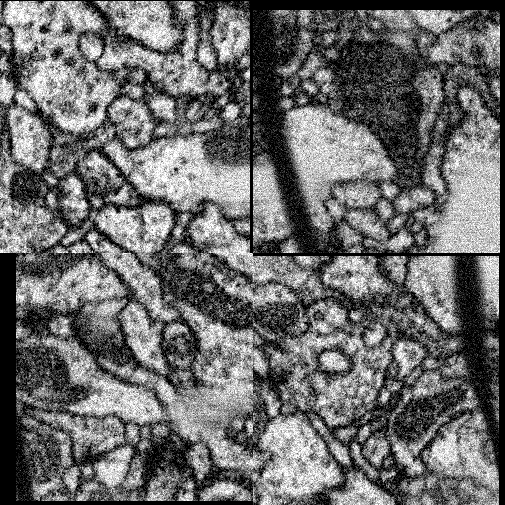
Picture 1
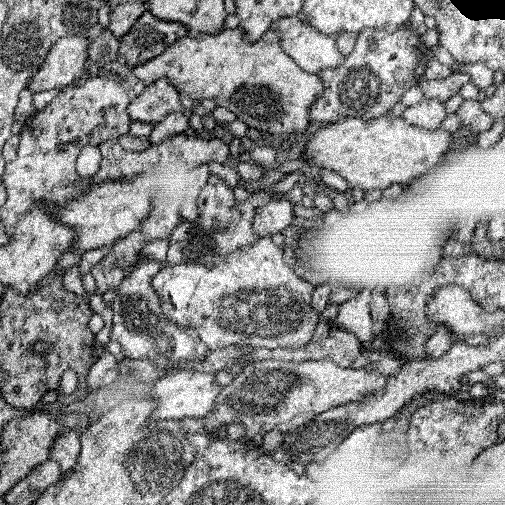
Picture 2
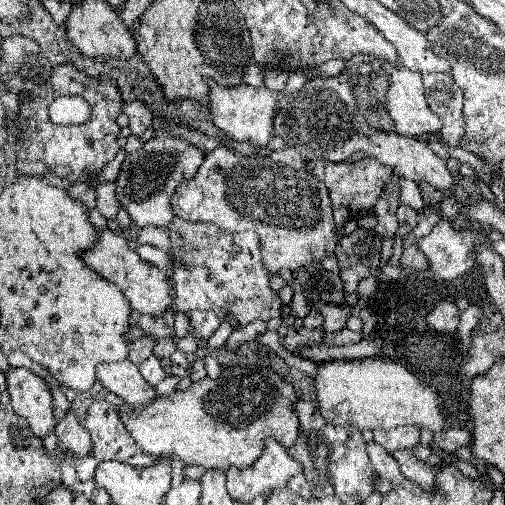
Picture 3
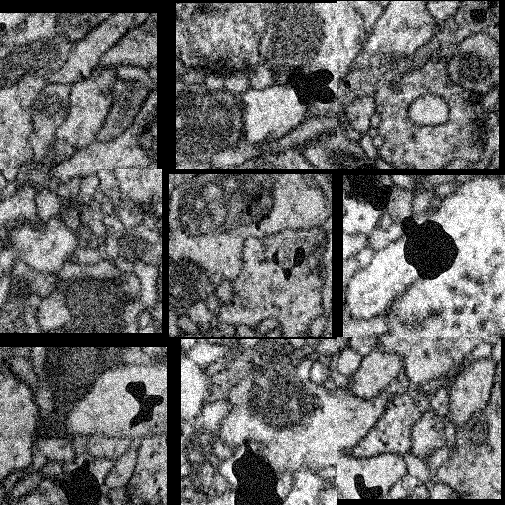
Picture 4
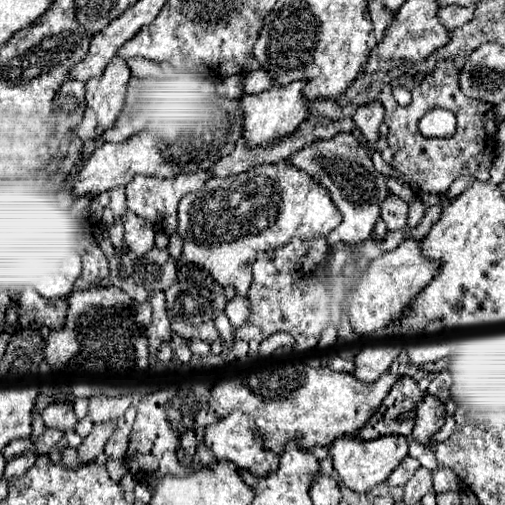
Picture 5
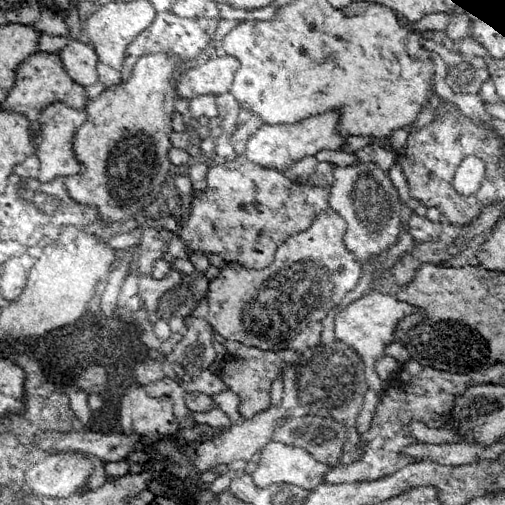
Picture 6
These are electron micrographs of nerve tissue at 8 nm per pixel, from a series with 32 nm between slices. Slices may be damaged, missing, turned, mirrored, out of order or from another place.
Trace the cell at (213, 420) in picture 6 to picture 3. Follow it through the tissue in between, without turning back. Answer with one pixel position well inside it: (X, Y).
(408, 190)

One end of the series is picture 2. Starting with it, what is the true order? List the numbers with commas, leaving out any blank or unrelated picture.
2, 1, 5, 4, 3, 6

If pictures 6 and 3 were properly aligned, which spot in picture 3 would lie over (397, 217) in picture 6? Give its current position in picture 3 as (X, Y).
(144, 149)

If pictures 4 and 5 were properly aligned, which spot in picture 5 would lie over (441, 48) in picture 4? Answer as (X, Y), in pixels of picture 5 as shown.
(450, 58)

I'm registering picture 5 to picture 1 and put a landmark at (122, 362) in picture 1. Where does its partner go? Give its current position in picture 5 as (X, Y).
(127, 122)

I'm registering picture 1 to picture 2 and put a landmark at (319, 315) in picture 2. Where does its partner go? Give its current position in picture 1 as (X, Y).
(73, 461)

